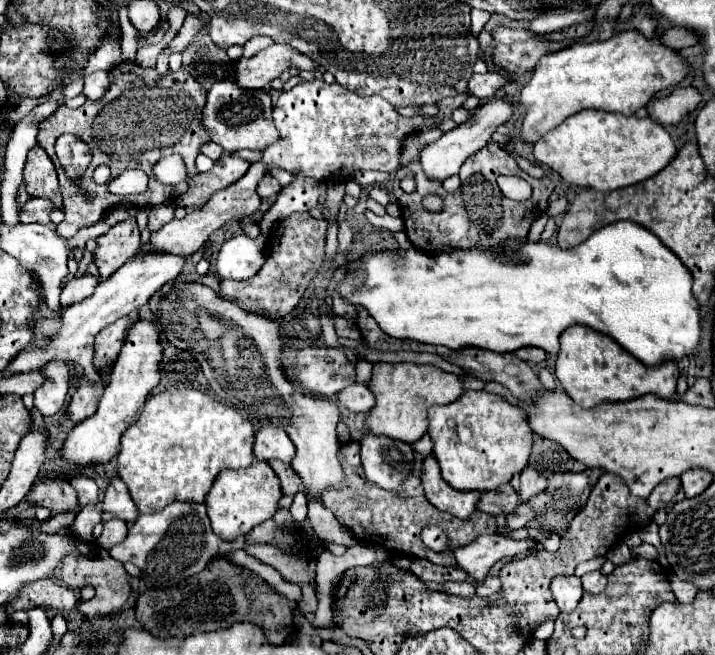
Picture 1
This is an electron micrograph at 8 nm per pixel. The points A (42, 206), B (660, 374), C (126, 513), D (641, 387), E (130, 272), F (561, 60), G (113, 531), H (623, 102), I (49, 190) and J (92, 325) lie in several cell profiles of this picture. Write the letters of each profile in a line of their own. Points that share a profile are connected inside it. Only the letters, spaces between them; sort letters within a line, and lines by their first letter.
A
B D
C
E J
F H
G
I

